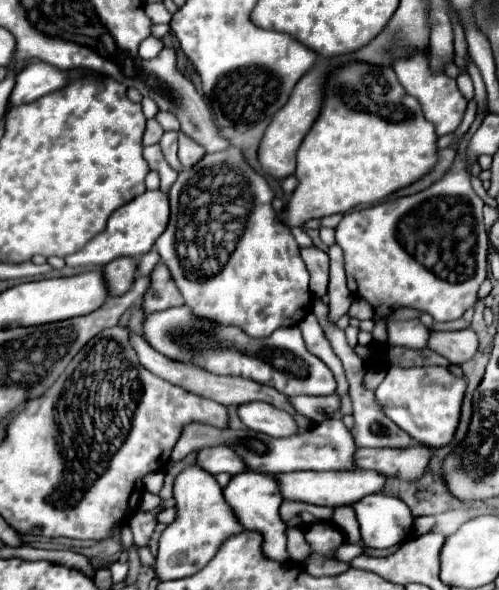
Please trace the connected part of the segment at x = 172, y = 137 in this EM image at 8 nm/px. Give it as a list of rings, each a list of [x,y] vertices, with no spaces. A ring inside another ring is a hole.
[[[164,132],[162,140],[160,140],[160,148],[162,148],[162,154],[164,154],[166,162],[170,166],[174,166],[176,172],[180,172],[182,166],[180,166],[178,156],[176,156],[176,150],[178,150],[178,132]]]

